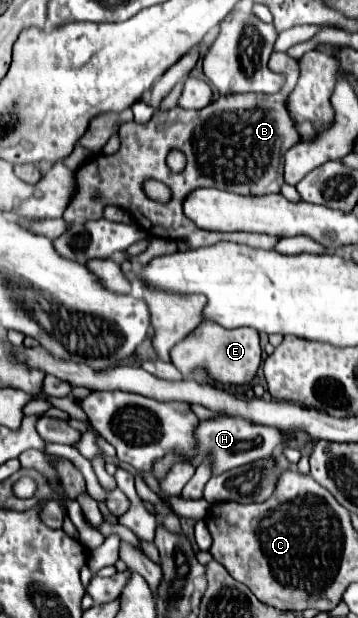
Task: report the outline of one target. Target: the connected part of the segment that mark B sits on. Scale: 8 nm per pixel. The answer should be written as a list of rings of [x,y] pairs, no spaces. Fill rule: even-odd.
[[[271,53],[269,69],[285,75],[285,83],[277,93],[243,93],[219,97],[201,111],[171,109],[145,125],[125,123],[119,129],[121,147],[113,155],[97,155],[87,161],[77,171],[79,191],[71,199],[63,219],[67,223],[101,219],[105,205],[117,205],[129,211],[137,225],[141,225],[149,235],[161,239],[185,239],[191,249],[215,245],[217,241],[231,241],[239,245],[249,245],[257,249],[273,249],[277,237],[259,233],[211,233],[195,229],[195,223],[183,215],[181,203],[193,189],[199,187],[219,187],[239,195],[255,193],[279,193],[283,185],[283,153],[299,141],[295,125],[285,109],[285,99],[297,83],[299,65],[287,53]],[[179,149],[187,157],[187,165],[179,173],[167,169],[167,153]],[[155,179],[171,189],[171,199],[167,203],[153,201],[147,197],[143,183]]]

